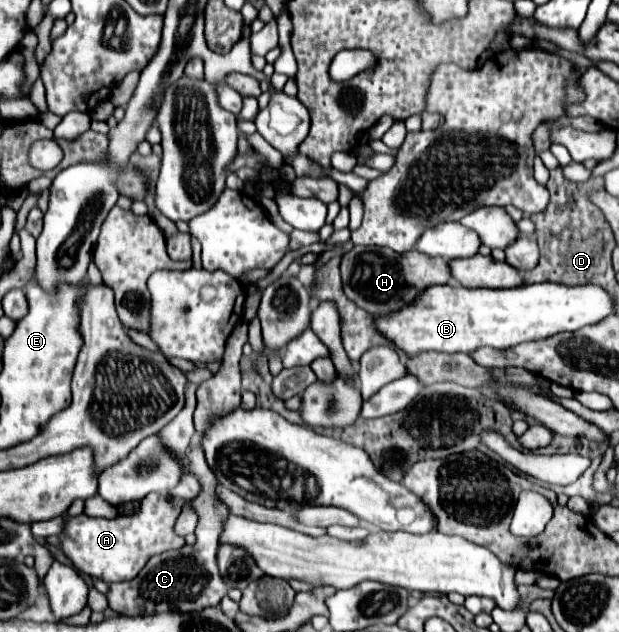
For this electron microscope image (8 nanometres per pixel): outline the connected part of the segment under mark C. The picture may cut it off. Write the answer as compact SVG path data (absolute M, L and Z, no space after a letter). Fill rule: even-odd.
M200 443L190 449L188 453L188 469L198 477L202 483L202 493L198 493L190 503L198 511L198 527L196 527L196 543L184 545L180 551L166 551L160 555L154 555L146 567L138 573L138 577L122 583L112 583L106 599L108 607L120 615L144 615L144 613L156 613L156 611L200 611L208 605L218 605L220 599L228 593L228 587L224 585L218 565L216 565L216 551L220 547L220 533L222 523L226 523L226 515L230 515L230 509L226 503L214 495L214 487L218 487L218 481L214 479L214 473L210 471L204 451Z

